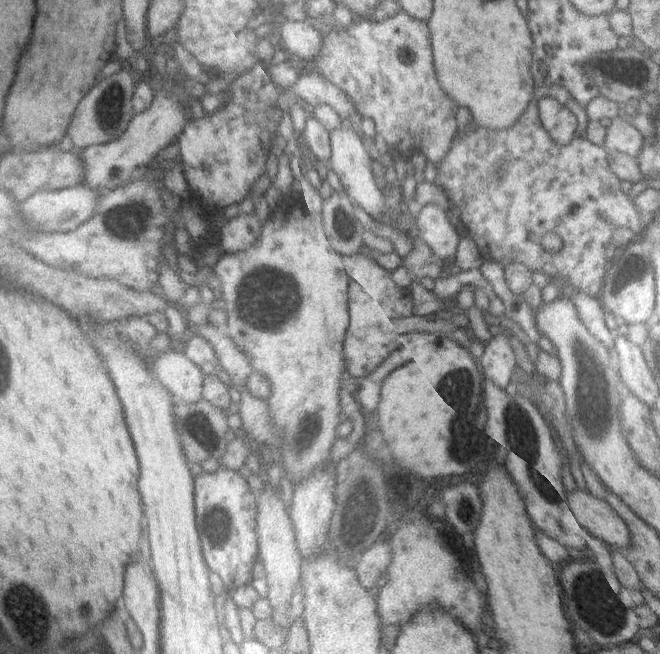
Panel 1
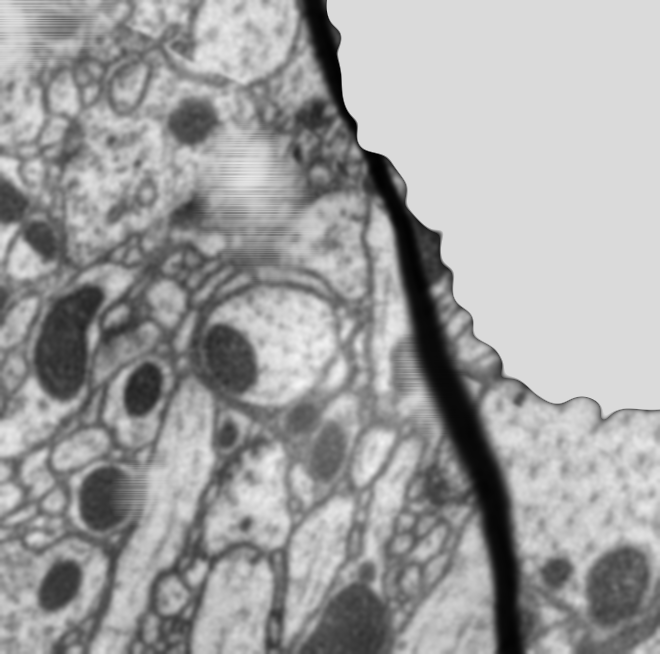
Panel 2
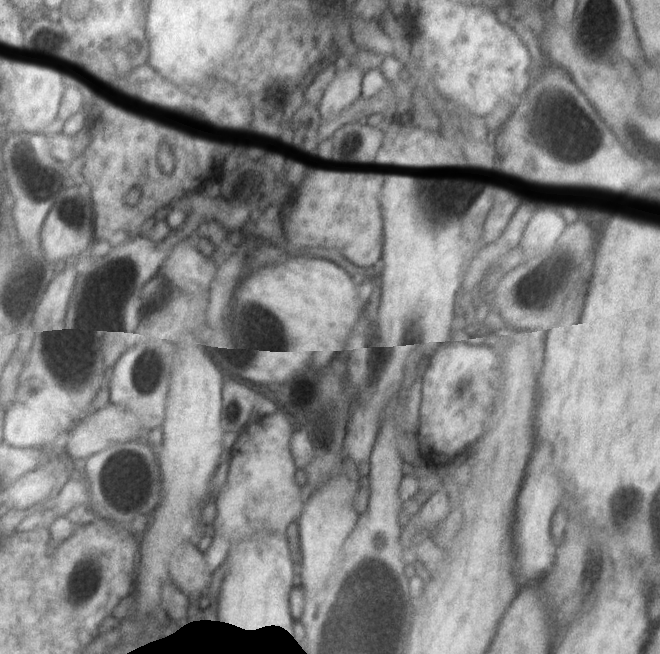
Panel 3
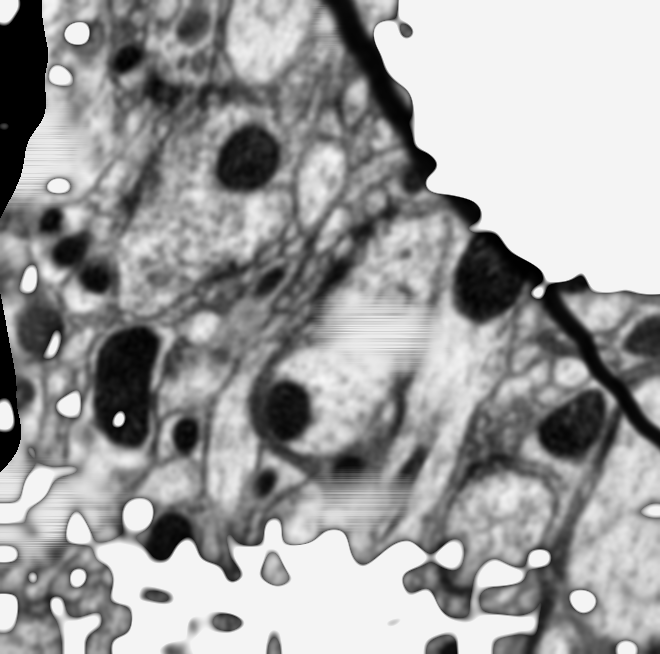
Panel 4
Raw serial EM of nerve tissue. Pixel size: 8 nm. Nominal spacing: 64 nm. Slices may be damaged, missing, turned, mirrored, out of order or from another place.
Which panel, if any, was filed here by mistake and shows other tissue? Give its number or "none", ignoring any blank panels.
none

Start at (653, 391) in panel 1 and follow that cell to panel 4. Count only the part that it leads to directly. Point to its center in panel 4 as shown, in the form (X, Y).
(72, 352)

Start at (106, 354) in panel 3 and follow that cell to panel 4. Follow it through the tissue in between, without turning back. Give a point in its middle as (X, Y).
(194, 374)

